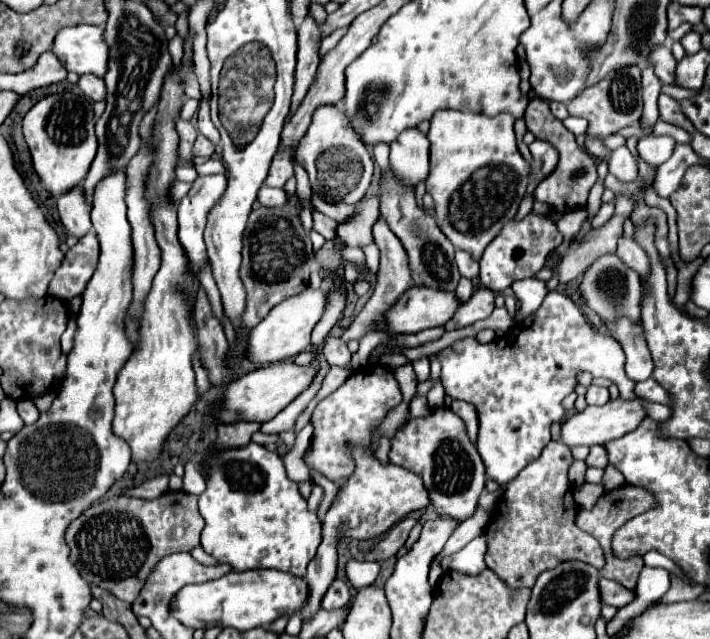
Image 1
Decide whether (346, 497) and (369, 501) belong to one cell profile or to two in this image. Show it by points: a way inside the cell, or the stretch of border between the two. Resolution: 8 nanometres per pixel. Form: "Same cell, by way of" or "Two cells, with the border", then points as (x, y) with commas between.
Same cell, by way of (357, 494)

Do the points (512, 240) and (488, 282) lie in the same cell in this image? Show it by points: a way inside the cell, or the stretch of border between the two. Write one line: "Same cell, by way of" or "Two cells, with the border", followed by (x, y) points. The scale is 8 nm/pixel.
Same cell, by way of (505, 242), (493, 249), (483, 275)

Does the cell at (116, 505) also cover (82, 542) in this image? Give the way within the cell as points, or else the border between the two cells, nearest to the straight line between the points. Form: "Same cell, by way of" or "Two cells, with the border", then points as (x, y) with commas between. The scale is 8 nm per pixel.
Same cell, by way of (96, 524)

